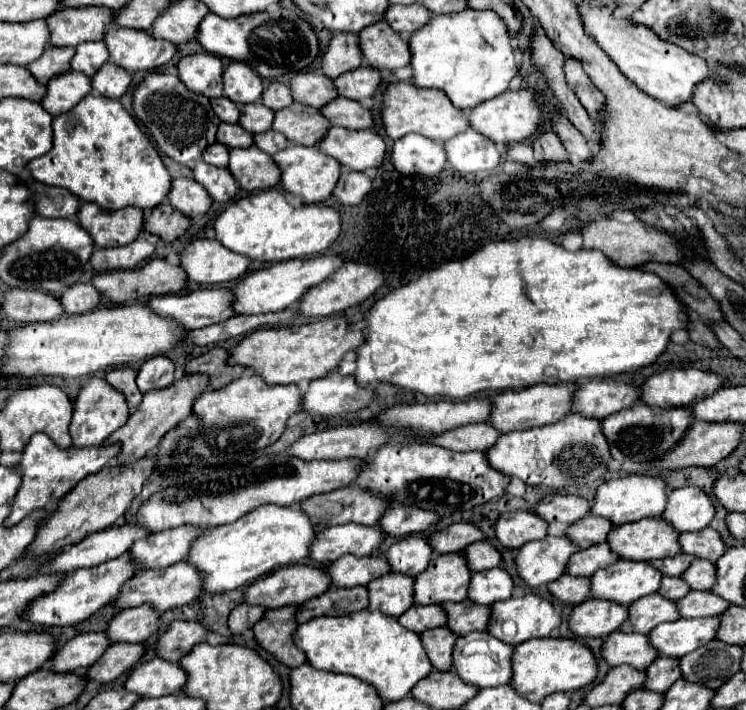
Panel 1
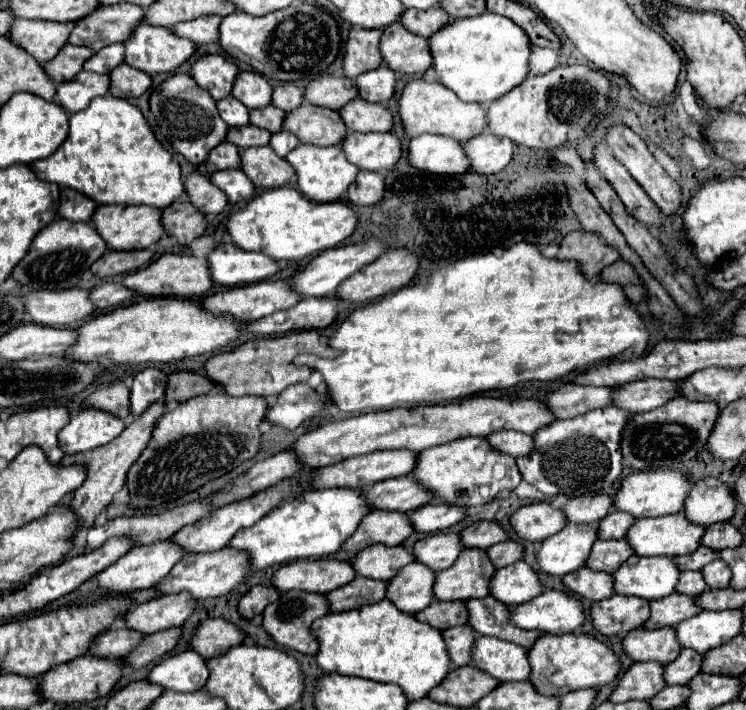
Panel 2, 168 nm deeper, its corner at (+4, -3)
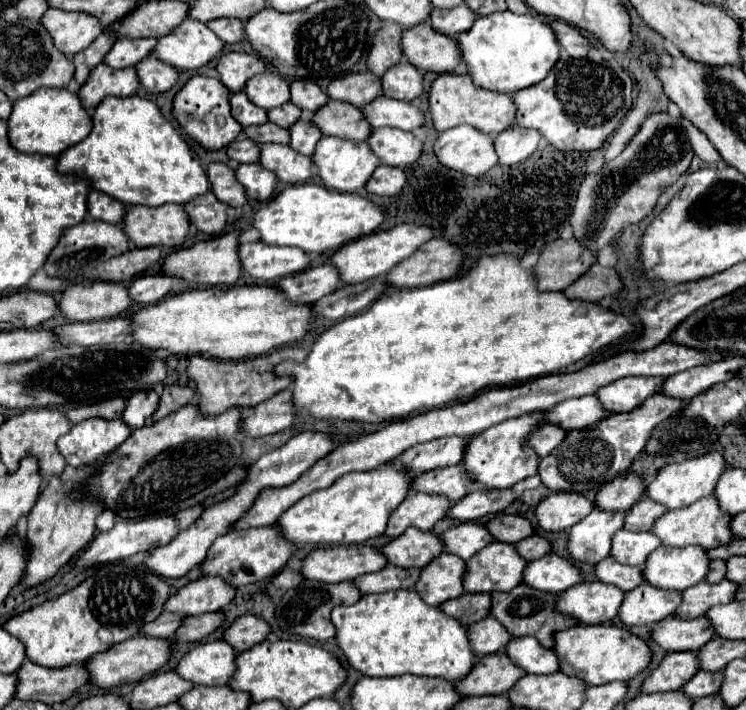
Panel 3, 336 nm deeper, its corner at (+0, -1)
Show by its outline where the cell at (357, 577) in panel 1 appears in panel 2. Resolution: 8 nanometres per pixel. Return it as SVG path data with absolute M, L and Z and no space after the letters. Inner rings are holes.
M373 544L359 552L351 564L359 576L373 580L391 580L411 560L415 560L415 554L405 546L389 548L385 544Z

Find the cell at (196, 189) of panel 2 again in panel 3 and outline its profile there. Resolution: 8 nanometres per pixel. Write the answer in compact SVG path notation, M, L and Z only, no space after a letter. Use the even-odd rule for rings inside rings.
M209 164L207 168L207 178L211 182L211 190L219 202L227 206L243 206L247 202L245 190L241 184L235 180L235 170L229 164Z

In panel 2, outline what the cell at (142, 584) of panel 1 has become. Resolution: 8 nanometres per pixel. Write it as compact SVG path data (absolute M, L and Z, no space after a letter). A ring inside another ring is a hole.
M221 548L215 552L199 552L199 554L187 554L175 568L169 572L169 576L157 584L159 594L179 594L183 590L191 592L195 600L205 600L213 596L225 596L239 584L243 584L249 576L253 574L251 570L251 558L247 552L241 552L237 548Z

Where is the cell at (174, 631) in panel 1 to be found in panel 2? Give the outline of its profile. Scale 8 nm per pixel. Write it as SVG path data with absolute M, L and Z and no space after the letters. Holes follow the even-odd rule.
M209 618L199 624L199 632L191 640L191 650L197 650L203 658L215 658L225 654L229 648L241 644L245 632L233 622L223 618Z

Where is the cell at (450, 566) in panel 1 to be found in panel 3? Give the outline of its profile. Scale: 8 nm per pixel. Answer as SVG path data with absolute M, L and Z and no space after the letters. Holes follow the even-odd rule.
M493 542L465 564L465 592L509 592L521 582L527 562L515 552L511 544Z

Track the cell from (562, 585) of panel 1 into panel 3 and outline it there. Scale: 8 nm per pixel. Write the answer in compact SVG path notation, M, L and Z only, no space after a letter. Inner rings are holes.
M607 556L607 558L601 560L599 564L595 564L595 576L597 576L599 582L617 586L617 588L623 590L623 592L629 592L629 590L633 590L635 586L643 584L641 568L619 564L619 562L615 562L611 556Z

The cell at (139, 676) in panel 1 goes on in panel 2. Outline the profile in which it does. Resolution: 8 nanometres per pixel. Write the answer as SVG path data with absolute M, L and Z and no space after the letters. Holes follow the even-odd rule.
M181 652L161 660L149 674L149 682L175 692L195 692L203 690L209 678L207 660L197 652Z

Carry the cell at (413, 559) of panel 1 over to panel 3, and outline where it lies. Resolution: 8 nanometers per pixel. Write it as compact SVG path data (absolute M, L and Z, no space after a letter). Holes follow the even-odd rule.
M463 522L441 534L443 550L449 554L459 554L463 560L469 560L477 550L491 542L493 536L481 522Z

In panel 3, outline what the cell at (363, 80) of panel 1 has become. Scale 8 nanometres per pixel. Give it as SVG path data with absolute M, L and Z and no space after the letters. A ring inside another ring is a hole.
M409 62L395 64L381 76L383 96L393 100L415 100L423 92L423 72Z

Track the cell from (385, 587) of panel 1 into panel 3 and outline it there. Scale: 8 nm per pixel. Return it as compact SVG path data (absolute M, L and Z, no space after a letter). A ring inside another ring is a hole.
M441 552L439 558L433 558L421 570L419 582L413 586L413 590L429 606L441 606L443 602L463 594L461 586L463 572L465 572L465 562L459 556Z

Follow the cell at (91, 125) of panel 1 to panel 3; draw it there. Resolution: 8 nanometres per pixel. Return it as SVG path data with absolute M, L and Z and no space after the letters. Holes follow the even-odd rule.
M109 96L91 110L91 118L91 134L59 154L57 170L61 174L83 178L91 188L105 192L123 204L185 204L209 190L209 180L197 154L161 116L151 100L139 96ZM143 188L149 190L149 198L141 198Z

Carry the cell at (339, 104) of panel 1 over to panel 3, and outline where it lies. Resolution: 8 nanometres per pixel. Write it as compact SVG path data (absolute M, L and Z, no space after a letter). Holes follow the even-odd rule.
M385 96L375 98L375 102L369 102L361 110L373 128L393 126L401 130L415 130L423 124L423 114L417 106L413 106L411 102L401 102Z

